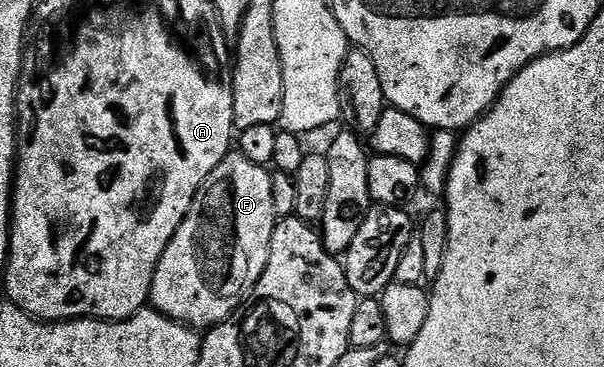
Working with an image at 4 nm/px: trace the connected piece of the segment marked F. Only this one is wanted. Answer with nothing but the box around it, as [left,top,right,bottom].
[150,153,276,329]

